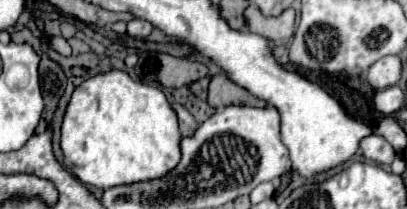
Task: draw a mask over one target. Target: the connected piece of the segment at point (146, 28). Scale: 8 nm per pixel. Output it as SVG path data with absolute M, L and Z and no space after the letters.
M134 18L127 23L126 34L132 38L145 39L152 34L154 26L148 24L146 20L140 20L140 18Z

